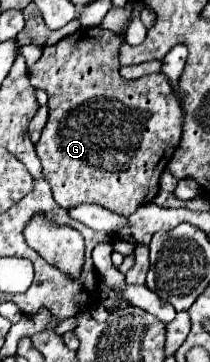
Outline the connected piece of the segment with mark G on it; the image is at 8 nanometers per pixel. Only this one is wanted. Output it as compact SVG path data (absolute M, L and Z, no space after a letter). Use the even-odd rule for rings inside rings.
M83 27L77 33L61 39L59 43L43 47L41 59L29 69L31 85L39 87L39 89L45 89L47 95L49 95L49 103L47 103L49 105L49 121L47 121L47 125L41 133L41 139L37 141L35 147L39 147L39 159L43 163L43 173L49 181L51 191L53 191L53 199L63 209L75 207L79 203L97 203L97 205L103 205L105 209L111 209L111 211L117 211L117 213L133 213L137 207L153 201L153 197L159 191L159 177L165 171L165 161L171 159L171 155L175 153L175 147L179 145L181 127L183 127L183 111L181 111L179 99L175 97L175 93L171 89L169 79L161 73L145 75L137 81L121 79L121 75L119 75L119 47L121 47L121 43L123 43L123 39L113 31L107 31L107 29L101 29L101 27L89 27L89 29Z

